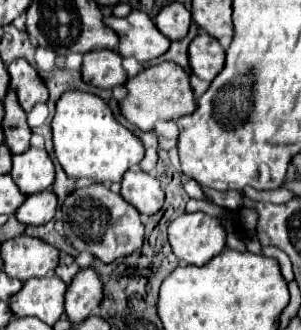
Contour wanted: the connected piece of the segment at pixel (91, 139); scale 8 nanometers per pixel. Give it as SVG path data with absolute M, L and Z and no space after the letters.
M65 92L57 100L57 110L51 120L53 152L69 178L93 178L97 182L119 182L129 166L139 164L145 156L143 144L111 114L109 106L89 92Z

